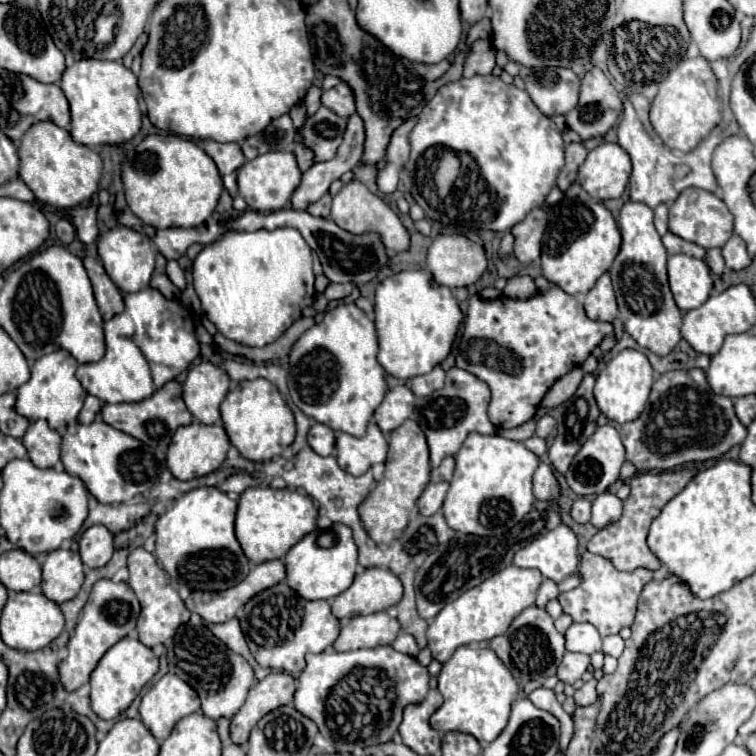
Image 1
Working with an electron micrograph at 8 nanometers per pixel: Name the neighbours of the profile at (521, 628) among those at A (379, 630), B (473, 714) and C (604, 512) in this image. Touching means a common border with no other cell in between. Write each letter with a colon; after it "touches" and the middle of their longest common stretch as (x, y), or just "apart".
A: apart
B: touches (504, 665)
C: apart

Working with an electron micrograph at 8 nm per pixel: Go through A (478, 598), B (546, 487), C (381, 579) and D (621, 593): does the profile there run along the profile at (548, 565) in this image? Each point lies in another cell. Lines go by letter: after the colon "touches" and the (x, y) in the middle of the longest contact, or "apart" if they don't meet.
A: touches (528, 568)
B: apart
C: apart
D: touches (578, 565)

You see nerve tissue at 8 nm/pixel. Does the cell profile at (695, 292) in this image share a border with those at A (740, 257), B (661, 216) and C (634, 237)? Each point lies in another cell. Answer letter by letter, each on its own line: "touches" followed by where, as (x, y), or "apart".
A: apart
B: apart
C: touches (669, 286)

